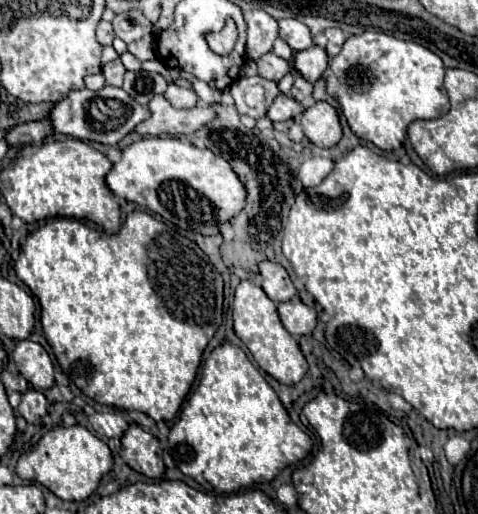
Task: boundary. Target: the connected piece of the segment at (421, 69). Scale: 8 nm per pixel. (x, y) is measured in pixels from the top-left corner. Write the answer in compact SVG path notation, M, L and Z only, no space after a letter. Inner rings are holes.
M369 30L347 38L341 52L331 58L325 88L327 94L339 102L357 138L373 142L381 150L397 150L413 120L439 118L449 110L443 76L445 66L431 50Z

